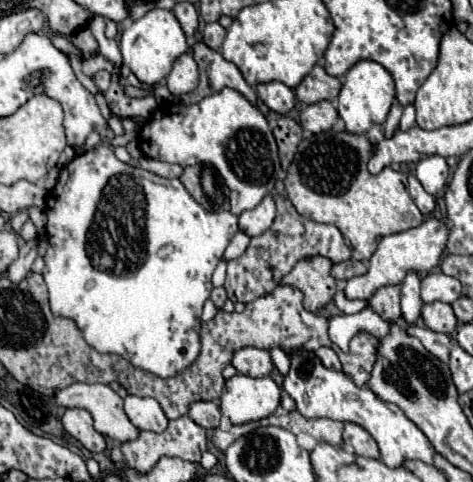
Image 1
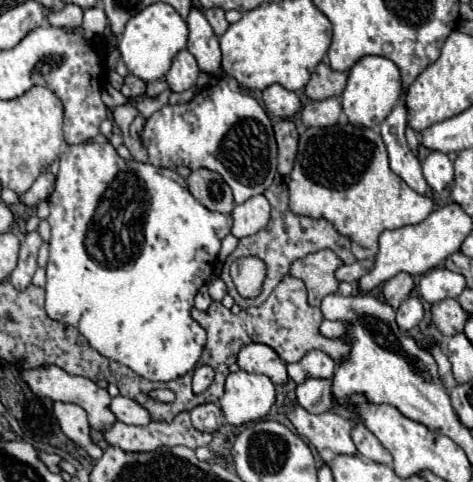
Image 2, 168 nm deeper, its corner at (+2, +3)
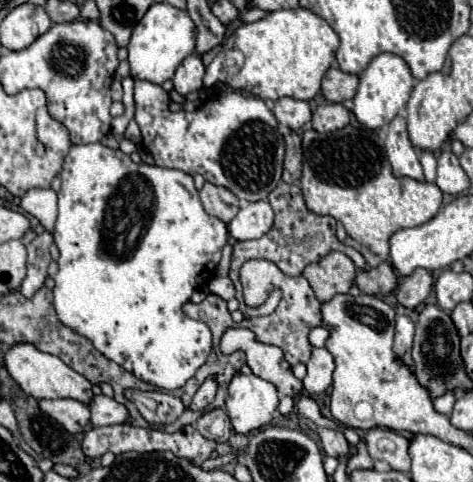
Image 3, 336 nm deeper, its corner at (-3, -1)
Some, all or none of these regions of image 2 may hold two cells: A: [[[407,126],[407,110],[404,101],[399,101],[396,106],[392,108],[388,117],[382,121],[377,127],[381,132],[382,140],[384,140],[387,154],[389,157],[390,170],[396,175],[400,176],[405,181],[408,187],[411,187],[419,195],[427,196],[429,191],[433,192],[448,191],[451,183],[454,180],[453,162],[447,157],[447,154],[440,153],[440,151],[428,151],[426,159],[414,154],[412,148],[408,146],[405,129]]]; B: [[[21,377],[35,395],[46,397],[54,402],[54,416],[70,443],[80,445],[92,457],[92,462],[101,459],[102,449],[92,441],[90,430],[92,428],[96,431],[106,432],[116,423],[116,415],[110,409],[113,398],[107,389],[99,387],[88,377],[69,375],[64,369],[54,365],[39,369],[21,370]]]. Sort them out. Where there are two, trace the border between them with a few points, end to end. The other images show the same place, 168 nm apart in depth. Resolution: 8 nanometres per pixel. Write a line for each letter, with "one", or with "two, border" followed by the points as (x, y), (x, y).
A: two, border (421, 159), (421, 172), (430, 190)
B: two, border (54, 402), (61, 401), (77, 404), (86, 413), (90, 428)

